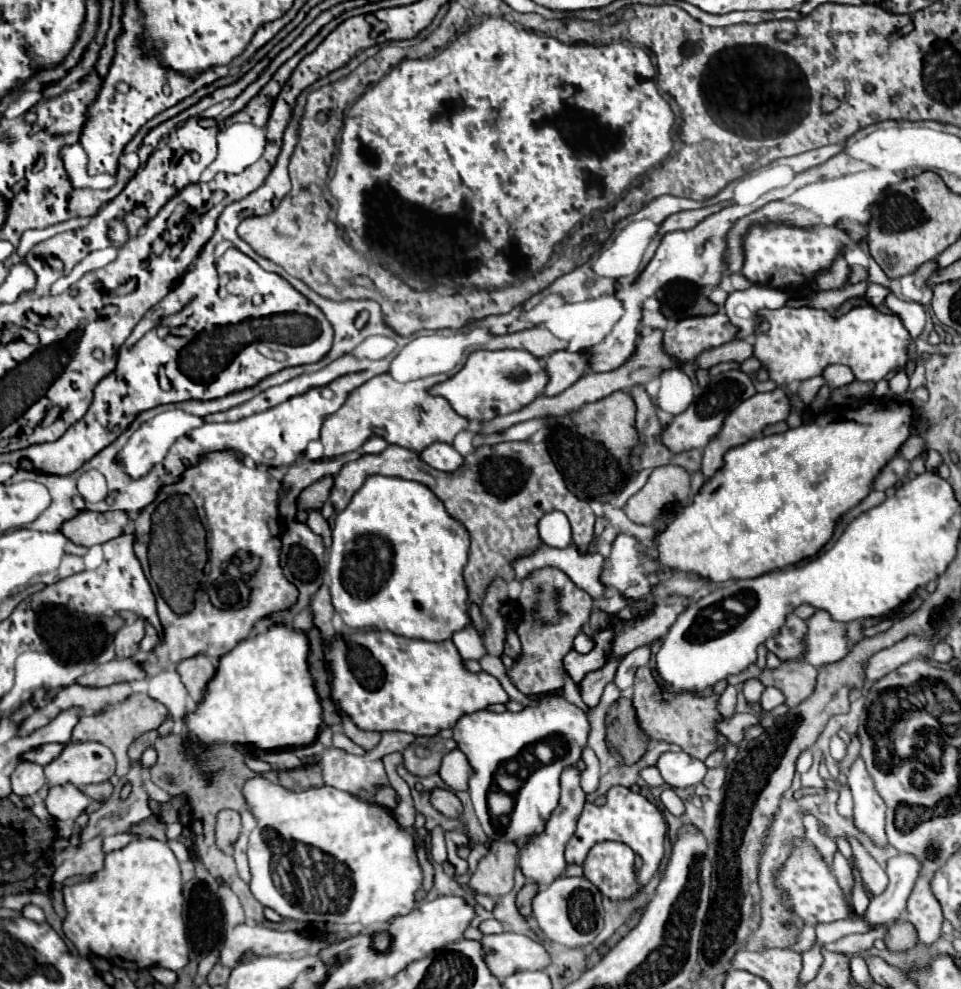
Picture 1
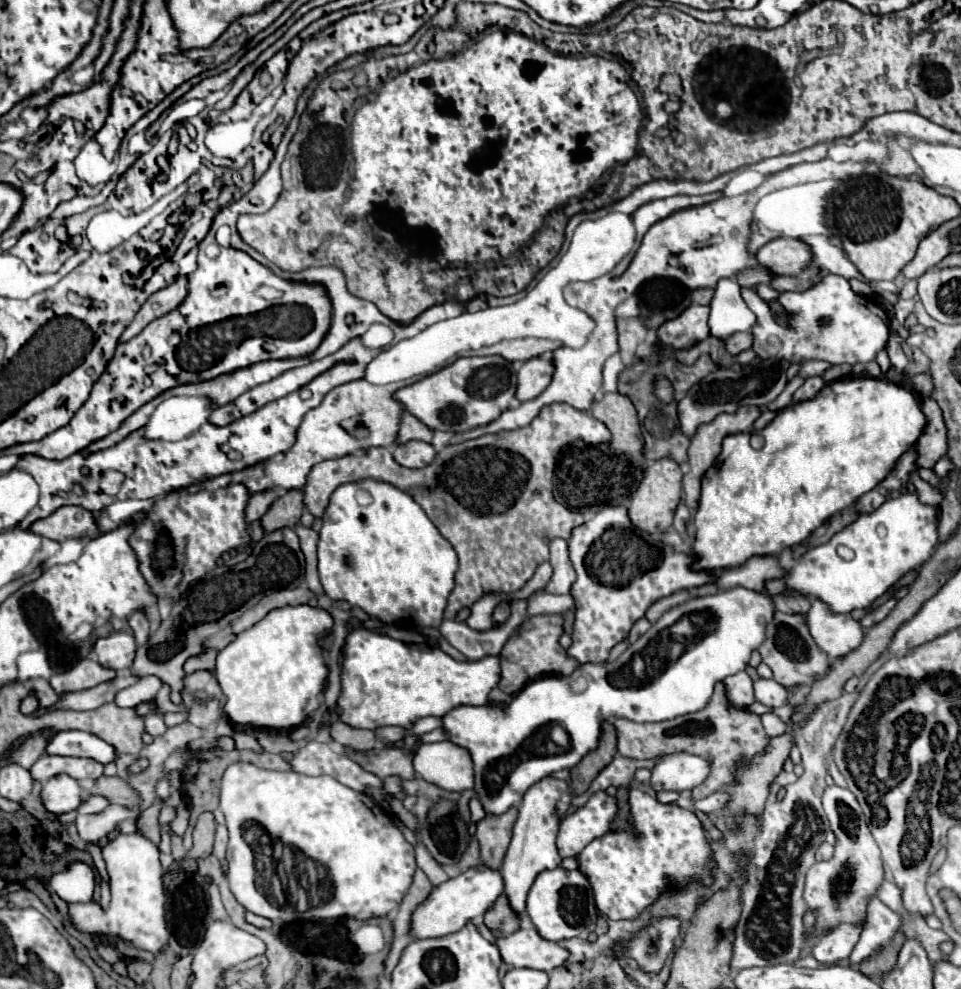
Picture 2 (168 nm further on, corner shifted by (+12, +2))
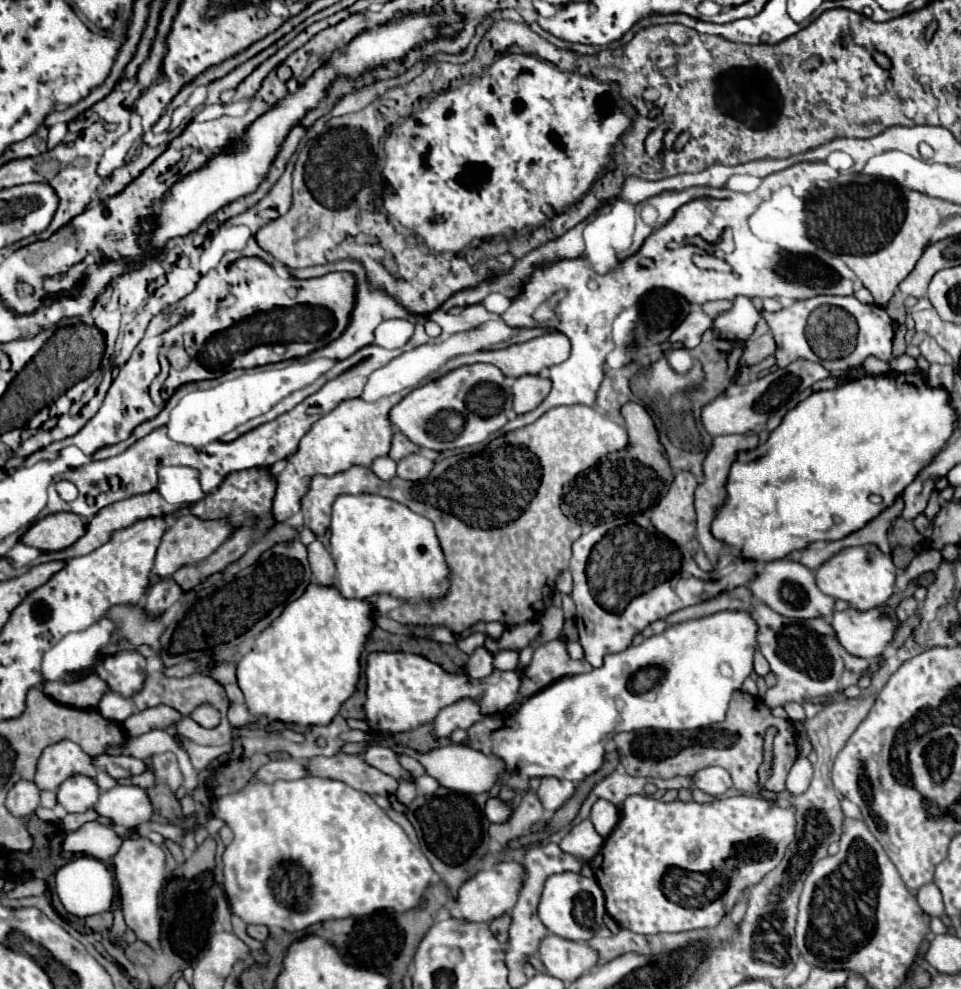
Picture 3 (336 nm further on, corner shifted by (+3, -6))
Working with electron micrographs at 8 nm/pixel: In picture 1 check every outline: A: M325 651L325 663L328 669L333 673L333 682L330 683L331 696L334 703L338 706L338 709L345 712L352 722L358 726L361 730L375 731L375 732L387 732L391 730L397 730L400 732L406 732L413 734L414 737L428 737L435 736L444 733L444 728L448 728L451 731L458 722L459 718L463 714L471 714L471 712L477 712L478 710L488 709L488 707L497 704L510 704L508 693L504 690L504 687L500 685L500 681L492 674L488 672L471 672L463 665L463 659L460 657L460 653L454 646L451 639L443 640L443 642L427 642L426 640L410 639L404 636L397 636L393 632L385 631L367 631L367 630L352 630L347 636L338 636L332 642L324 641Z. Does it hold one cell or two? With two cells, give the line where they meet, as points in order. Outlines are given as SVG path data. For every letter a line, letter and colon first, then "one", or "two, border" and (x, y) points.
A: one

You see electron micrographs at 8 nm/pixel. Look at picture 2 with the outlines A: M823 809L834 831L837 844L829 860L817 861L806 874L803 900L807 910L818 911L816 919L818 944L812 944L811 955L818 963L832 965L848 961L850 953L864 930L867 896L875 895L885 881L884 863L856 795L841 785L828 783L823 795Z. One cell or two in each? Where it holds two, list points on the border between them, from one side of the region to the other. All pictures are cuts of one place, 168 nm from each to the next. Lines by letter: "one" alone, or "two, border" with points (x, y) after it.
A: two, border (865, 921), (862, 920), (858, 923), (840, 922), (818, 936)

